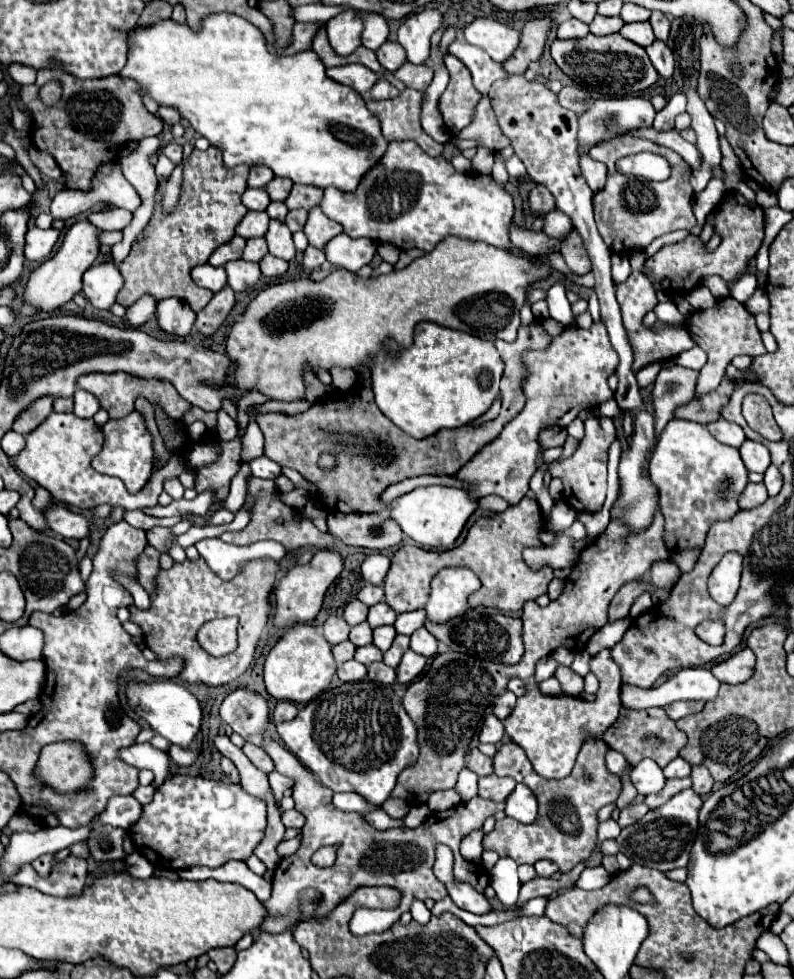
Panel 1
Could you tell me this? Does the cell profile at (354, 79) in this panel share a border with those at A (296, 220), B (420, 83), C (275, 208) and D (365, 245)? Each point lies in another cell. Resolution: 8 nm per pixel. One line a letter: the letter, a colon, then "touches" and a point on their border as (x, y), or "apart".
A: apart
B: apart
C: apart
D: apart

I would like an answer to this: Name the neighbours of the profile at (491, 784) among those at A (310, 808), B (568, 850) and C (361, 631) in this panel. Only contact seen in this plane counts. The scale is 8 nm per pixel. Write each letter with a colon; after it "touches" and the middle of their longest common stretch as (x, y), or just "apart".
A: touches (489, 799)
B: touches (506, 776)
C: apart

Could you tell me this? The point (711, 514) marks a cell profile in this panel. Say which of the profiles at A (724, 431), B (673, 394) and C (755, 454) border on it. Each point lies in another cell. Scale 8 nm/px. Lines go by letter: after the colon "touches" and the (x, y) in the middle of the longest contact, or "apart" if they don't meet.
A: touches (717, 439)
B: touches (665, 426)
C: touches (743, 460)

